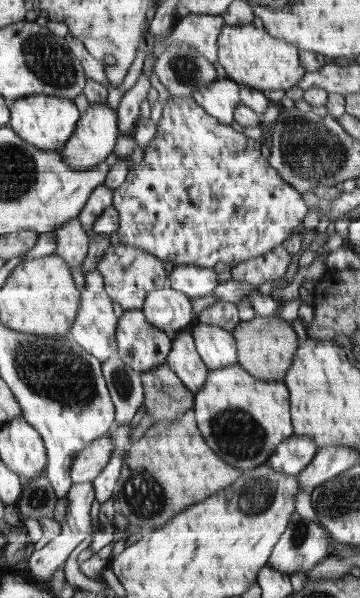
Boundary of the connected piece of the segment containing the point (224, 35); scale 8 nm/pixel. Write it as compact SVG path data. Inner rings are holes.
M224 24L218 39L218 61L227 73L227 77L232 81L260 92L285 91L295 86L303 79L305 72L298 60L298 47L295 44L287 43L286 40L275 39L264 28L259 29L253 24L243 24L240 26L230 26Z

